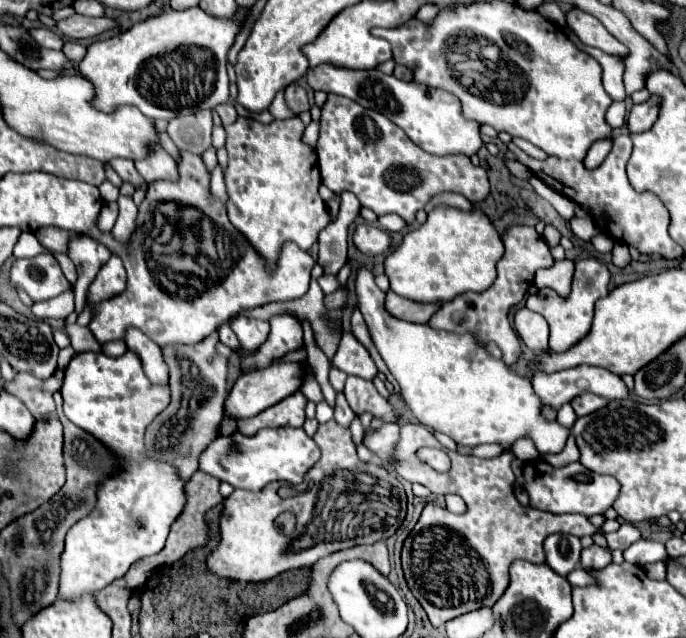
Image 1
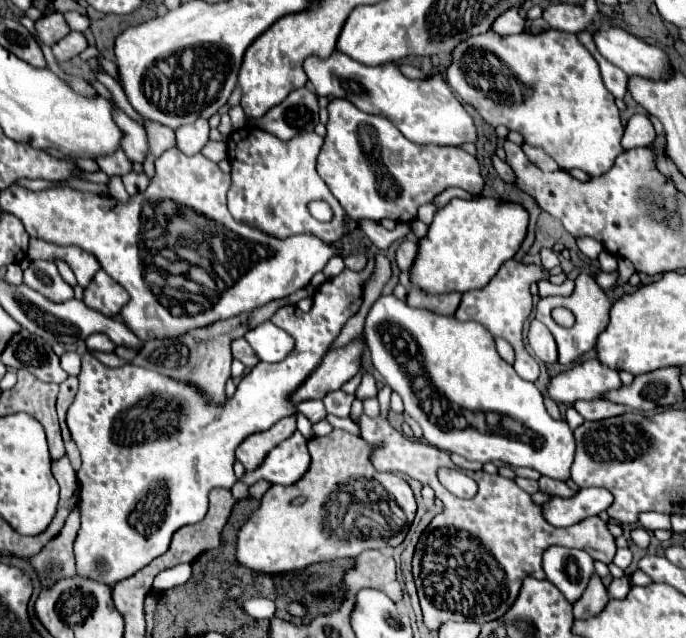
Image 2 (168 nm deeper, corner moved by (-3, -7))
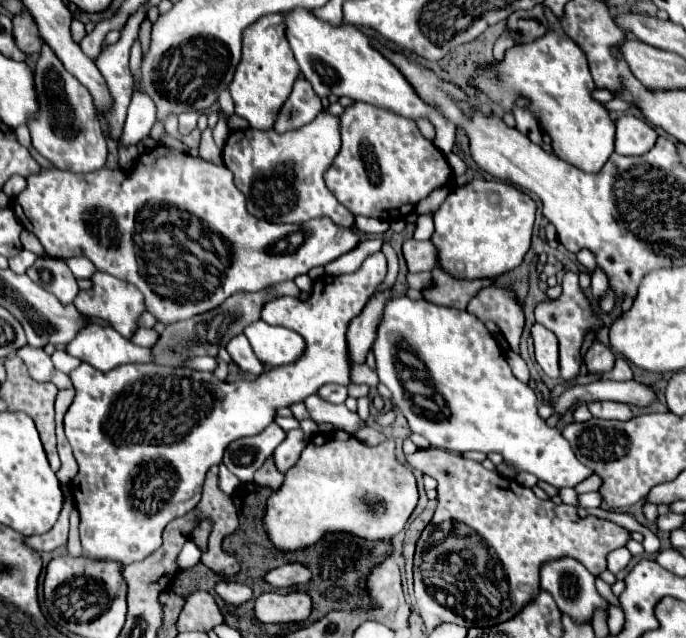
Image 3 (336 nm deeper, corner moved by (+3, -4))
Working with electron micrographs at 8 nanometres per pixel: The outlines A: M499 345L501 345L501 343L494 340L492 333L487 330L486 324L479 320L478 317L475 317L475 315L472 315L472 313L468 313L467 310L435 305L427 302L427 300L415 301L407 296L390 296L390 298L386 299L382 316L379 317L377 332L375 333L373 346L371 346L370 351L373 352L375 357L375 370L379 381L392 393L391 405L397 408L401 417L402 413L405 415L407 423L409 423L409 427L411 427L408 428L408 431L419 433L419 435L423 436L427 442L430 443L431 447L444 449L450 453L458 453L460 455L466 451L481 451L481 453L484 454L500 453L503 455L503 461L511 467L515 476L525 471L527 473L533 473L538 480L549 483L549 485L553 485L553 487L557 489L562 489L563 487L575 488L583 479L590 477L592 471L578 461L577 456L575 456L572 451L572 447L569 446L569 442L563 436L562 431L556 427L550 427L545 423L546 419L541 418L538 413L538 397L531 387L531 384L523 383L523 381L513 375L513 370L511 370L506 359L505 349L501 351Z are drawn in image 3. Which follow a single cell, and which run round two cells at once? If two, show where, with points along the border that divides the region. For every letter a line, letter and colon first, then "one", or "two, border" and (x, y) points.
A: one

